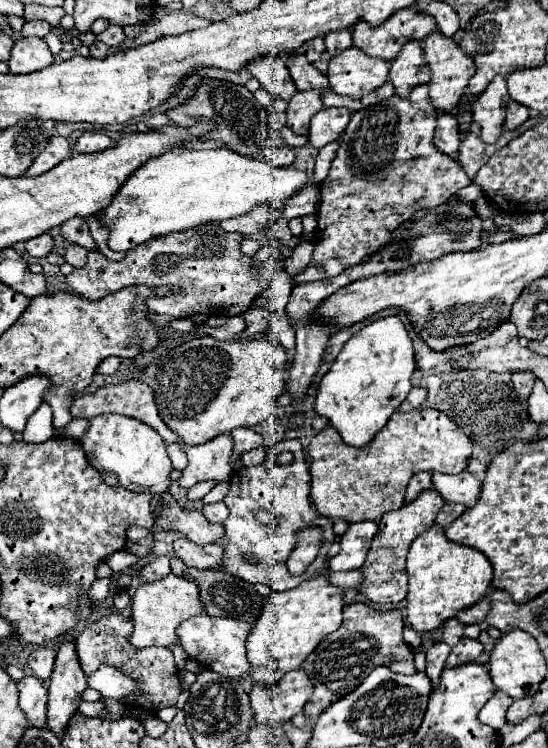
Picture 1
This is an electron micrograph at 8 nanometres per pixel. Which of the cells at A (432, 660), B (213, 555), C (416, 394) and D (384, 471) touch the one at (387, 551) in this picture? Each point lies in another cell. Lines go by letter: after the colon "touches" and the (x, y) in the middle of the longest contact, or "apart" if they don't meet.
A: apart
B: apart
C: apart
D: touches (390, 511)

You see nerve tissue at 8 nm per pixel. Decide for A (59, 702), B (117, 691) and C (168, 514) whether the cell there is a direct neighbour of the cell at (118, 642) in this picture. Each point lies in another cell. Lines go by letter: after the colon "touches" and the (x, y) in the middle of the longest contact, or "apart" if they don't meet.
A: touches (79, 659)
B: touches (123, 673)
C: apart

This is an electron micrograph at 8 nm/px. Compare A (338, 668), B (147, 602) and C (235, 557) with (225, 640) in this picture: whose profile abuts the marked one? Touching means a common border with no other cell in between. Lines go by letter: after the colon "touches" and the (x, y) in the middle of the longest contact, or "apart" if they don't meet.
A: apart
B: touches (183, 621)
C: apart

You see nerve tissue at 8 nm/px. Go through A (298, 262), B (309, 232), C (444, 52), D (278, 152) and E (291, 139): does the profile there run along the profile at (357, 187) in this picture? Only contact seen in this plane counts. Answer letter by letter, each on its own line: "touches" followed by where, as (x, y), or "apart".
A: touches (310, 260)
B: touches (316, 227)
C: touches (430, 99)
D: apart
E: apart

